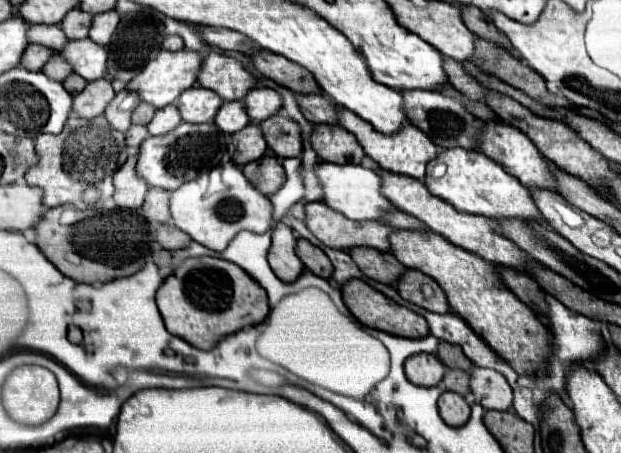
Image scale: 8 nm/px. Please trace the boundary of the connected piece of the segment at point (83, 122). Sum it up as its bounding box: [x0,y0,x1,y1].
[25,115,127,209]

